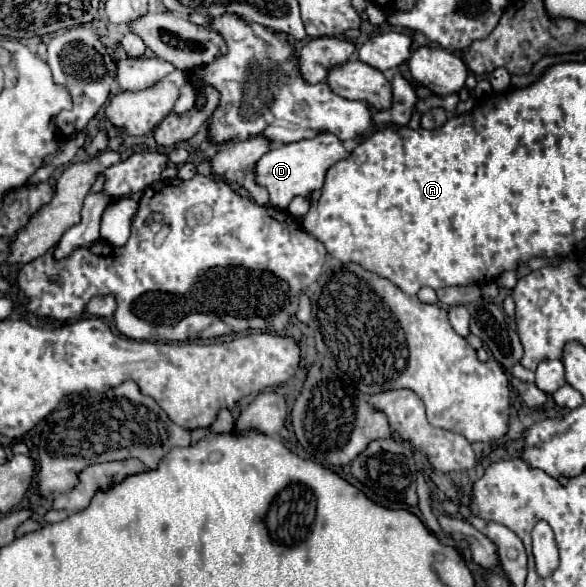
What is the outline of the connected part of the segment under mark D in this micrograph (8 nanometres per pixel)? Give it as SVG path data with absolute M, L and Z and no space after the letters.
M319 133L313 139L305 139L289 145L275 145L269 153L265 153L257 161L257 183L267 187L273 207L287 209L293 197L297 195L307 197L313 191L321 189L327 169L337 161L341 161L343 157L349 157L349 151L333 133Z

